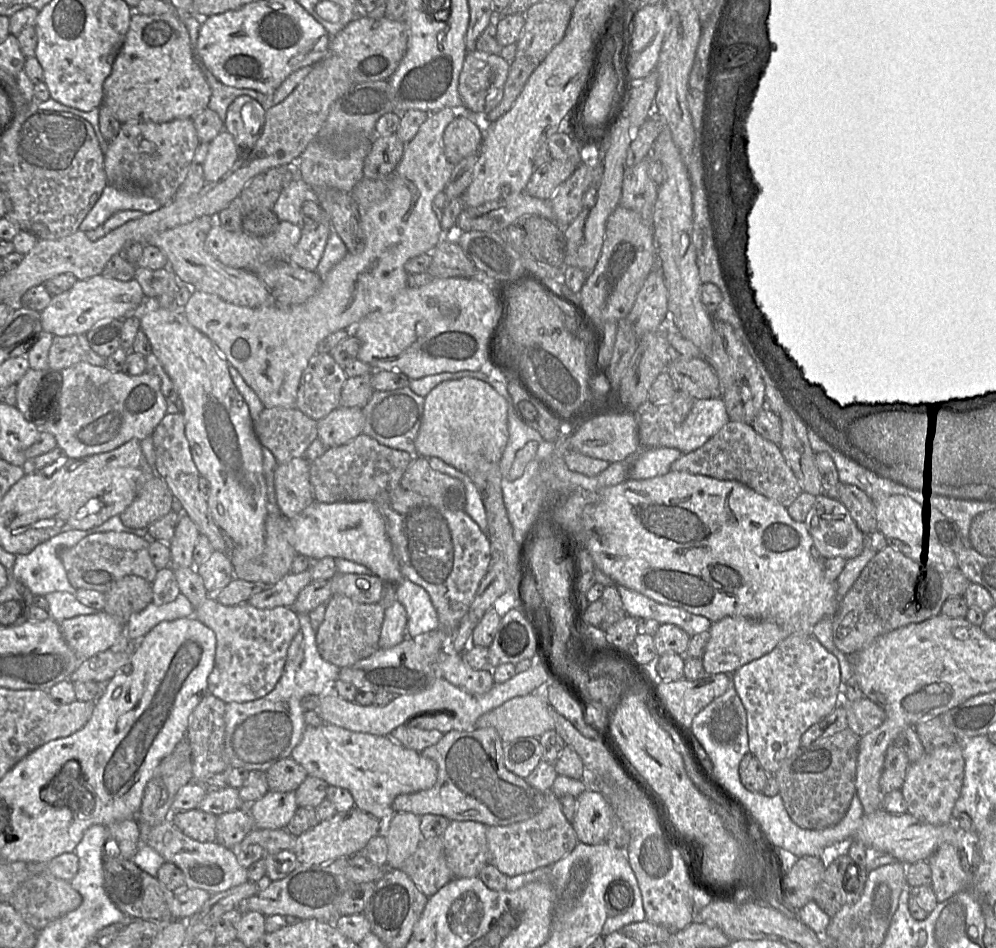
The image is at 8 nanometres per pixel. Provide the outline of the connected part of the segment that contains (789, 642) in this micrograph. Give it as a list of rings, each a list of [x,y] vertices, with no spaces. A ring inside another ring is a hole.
[[[811,633],[790,634],[771,652],[743,665],[731,676],[746,711],[749,751],[768,775],[775,775],[782,763],[800,748],[800,739],[809,727],[837,707],[841,682],[839,662]]]

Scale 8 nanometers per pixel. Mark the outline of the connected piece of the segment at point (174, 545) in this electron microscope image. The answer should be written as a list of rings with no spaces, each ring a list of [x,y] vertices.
[[[182,514],[168,543],[171,551],[171,567],[194,566],[193,550],[199,536],[195,523],[186,514]]]

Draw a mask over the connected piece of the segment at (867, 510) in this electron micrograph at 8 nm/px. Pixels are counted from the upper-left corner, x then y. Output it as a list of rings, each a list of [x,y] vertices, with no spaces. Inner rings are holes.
[[[839,483],[839,501],[846,507],[857,528],[864,534],[877,530],[875,505],[858,487]]]

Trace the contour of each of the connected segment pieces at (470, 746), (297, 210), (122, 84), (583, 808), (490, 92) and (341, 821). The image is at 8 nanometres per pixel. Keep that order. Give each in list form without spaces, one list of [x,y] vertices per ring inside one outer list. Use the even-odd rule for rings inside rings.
[[[493,727],[467,731],[452,729],[420,754],[436,762],[436,783],[427,790],[396,796],[392,802],[394,813],[406,812],[420,817],[425,814],[442,815],[450,821],[475,821],[488,827],[528,820],[545,805],[545,793],[505,767],[503,742]]]
[[[296,163],[289,166],[291,166],[293,179],[288,187],[282,189],[272,210],[280,222],[288,221],[301,226],[303,223],[301,211],[303,203],[307,200],[316,199],[311,187],[302,180]]]
[[[132,11],[124,43],[113,63],[112,71],[103,84],[103,104],[108,106],[121,123],[164,123],[175,119],[193,119],[208,108],[212,91],[195,62],[190,37],[181,16],[175,14],[143,15]]]
[[[587,789],[576,800],[577,811],[571,824],[579,842],[588,845],[606,842],[614,812],[605,796],[597,789]]]
[[[477,49],[467,52],[458,84],[465,106],[487,115],[502,100],[509,69],[510,63],[500,55]]]
[[[354,806],[347,812],[337,812],[328,820],[296,837],[293,853],[298,864],[322,864],[340,857],[351,857],[363,853],[366,845],[374,836],[381,833],[381,822],[374,816]]]

